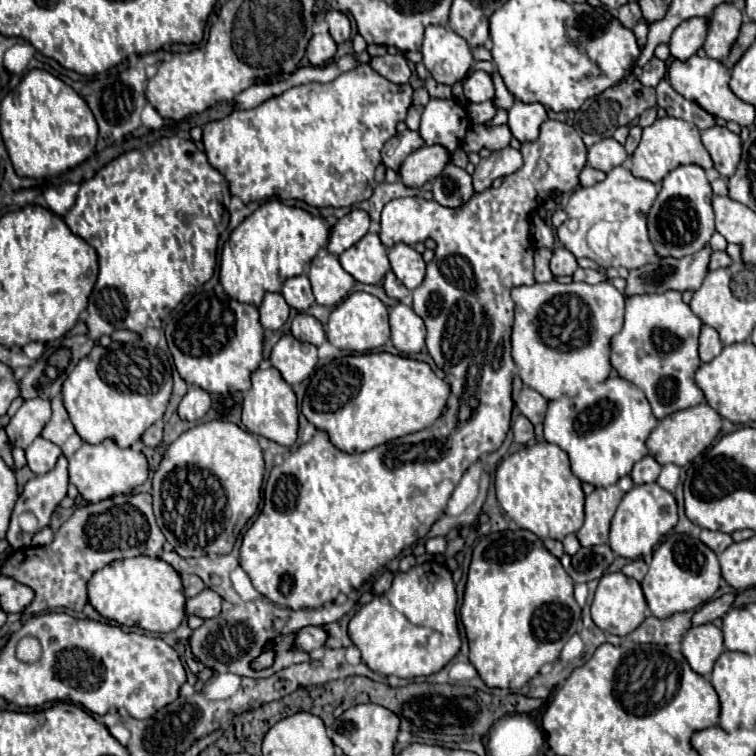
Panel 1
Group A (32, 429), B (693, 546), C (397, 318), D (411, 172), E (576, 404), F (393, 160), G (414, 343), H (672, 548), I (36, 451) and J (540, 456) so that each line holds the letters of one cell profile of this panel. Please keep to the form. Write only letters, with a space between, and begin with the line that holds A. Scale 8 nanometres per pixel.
A
B H
C G
D
E
F
I
J

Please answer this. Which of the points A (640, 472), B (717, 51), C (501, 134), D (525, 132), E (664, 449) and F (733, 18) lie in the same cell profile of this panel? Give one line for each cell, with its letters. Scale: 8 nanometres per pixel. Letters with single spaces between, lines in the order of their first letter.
A
B F
C
D
E

